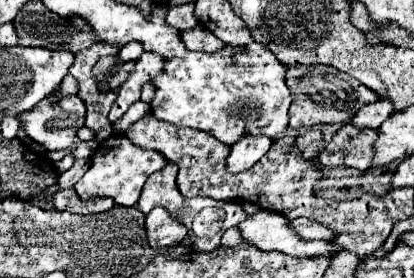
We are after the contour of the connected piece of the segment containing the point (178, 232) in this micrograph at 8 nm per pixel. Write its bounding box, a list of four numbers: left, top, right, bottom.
[146,208,186,248]

